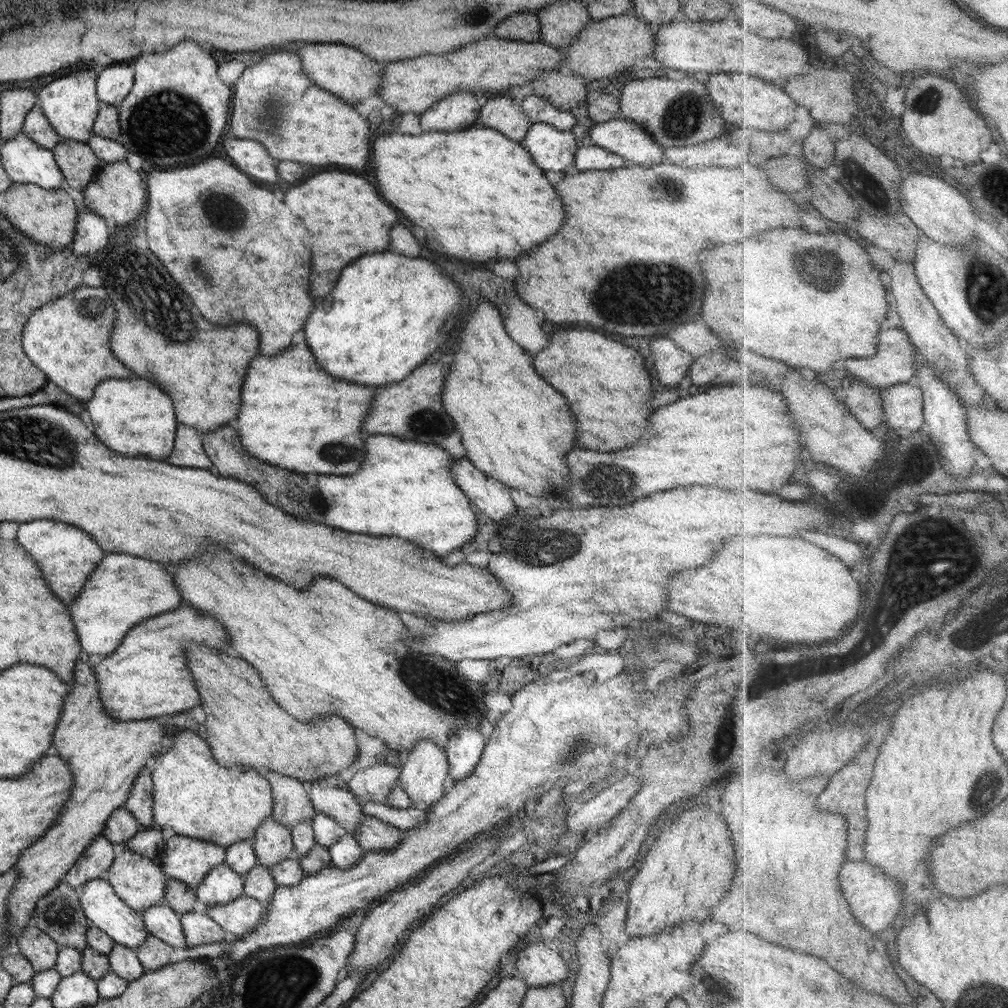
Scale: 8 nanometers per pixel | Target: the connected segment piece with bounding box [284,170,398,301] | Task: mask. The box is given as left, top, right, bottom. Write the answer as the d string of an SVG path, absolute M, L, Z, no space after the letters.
M338 170L316 174L310 180L306 180L304 184L290 188L284 196L284 204L288 206L288 210L292 210L292 214L296 214L296 226L300 226L300 230L304 230L304 234L308 234L308 238L312 238L312 246L308 246L308 250L312 250L312 272L308 278L312 278L310 290L316 301L324 298L334 288L336 278L344 266L348 266L350 262L354 262L356 258L360 258L364 254L386 250L388 248L388 232L390 232L392 224L398 222L398 212L380 198L378 190L368 180L364 180L356 174L338 172Z

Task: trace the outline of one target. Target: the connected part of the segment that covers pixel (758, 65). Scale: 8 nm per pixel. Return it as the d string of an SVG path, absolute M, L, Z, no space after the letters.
M722 20L722 22L667 22L659 24L660 32L656 34L656 46L654 46L654 56L656 60L666 68L672 68L676 72L684 72L684 78L693 77L697 72L736 72L736 74L756 74L758 78L764 78L770 82L776 80L792 80L796 76L806 72L806 66L810 64L810 54L804 46L800 46L794 40L768 40L758 36L750 26L742 28L736 26L732 20Z

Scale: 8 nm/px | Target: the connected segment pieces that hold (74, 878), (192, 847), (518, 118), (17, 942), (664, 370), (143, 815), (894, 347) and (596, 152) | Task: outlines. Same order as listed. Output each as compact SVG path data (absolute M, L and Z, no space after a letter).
M104 835L98 836L86 847L62 882L78 890L86 882L103 878L114 860L115 853L114 844Z
M174 835L166 842L158 863L168 878L195 889L225 858L224 847L199 838Z
M506 96L483 100L475 122L476 127L497 130L516 142L523 140L532 124L521 106Z
M30 926L22 932L20 938L14 940L13 950L22 953L38 972L54 969L60 945L40 928Z
M658 338L650 342L652 352L652 366L654 376L664 386L678 386L680 380L686 376L688 366L692 364L692 355L682 350L670 338Z
M146 766L135 780L130 789L130 795L124 804L133 818L140 823L141 828L153 828L153 783L151 780L151 772Z
M894 328L883 330L880 333L880 353L876 354L875 357L847 360L847 370L850 374L862 378L864 382L878 386L883 390L900 383L912 382L920 373L920 358L921 354L906 330Z
M587 142L582 143L575 154L574 166L579 171L612 170L626 165L627 162L618 154Z

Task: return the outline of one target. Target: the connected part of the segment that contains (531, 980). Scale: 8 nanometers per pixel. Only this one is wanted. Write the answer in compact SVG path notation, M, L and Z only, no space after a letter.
M528 938L517 948L516 968L518 975L524 979L529 987L543 987L561 983L568 974L568 967L560 953L551 950L540 938Z

